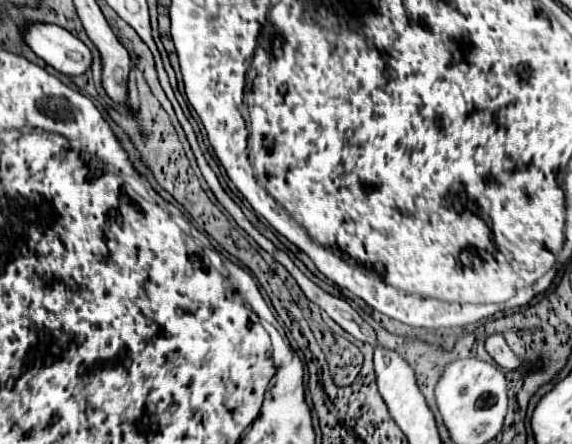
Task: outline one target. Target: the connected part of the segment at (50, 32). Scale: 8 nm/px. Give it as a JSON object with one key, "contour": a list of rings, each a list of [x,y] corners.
{"contour":[[[25,22],[23,42],[49,66],[67,76],[79,76],[91,64],[89,48],[55,24]]]}

